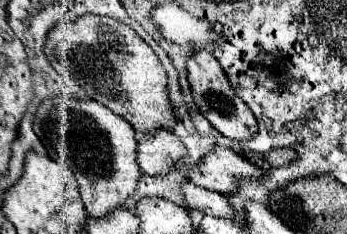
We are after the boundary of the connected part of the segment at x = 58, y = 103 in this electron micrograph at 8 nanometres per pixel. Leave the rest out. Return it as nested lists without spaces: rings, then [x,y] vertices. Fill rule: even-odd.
[[[55,96],[39,104],[33,128],[49,156],[75,174],[89,216],[105,216],[113,212],[113,208],[125,206],[125,202],[135,194],[141,178],[135,130],[109,108],[93,100],[85,102],[69,96]]]

